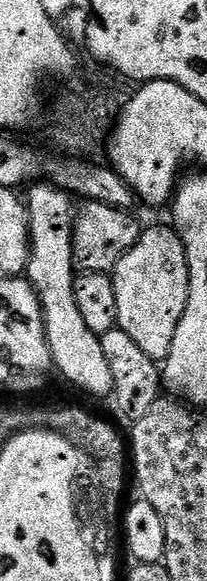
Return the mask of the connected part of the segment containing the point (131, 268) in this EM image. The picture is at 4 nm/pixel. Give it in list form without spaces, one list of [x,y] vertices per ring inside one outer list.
[[[172,225],[142,229],[135,248],[131,248],[119,260],[111,272],[115,284],[115,297],[119,316],[117,325],[147,356],[164,363],[171,352],[171,340],[175,340],[175,328],[183,320],[183,312],[189,299],[189,269],[185,246],[179,240]]]

